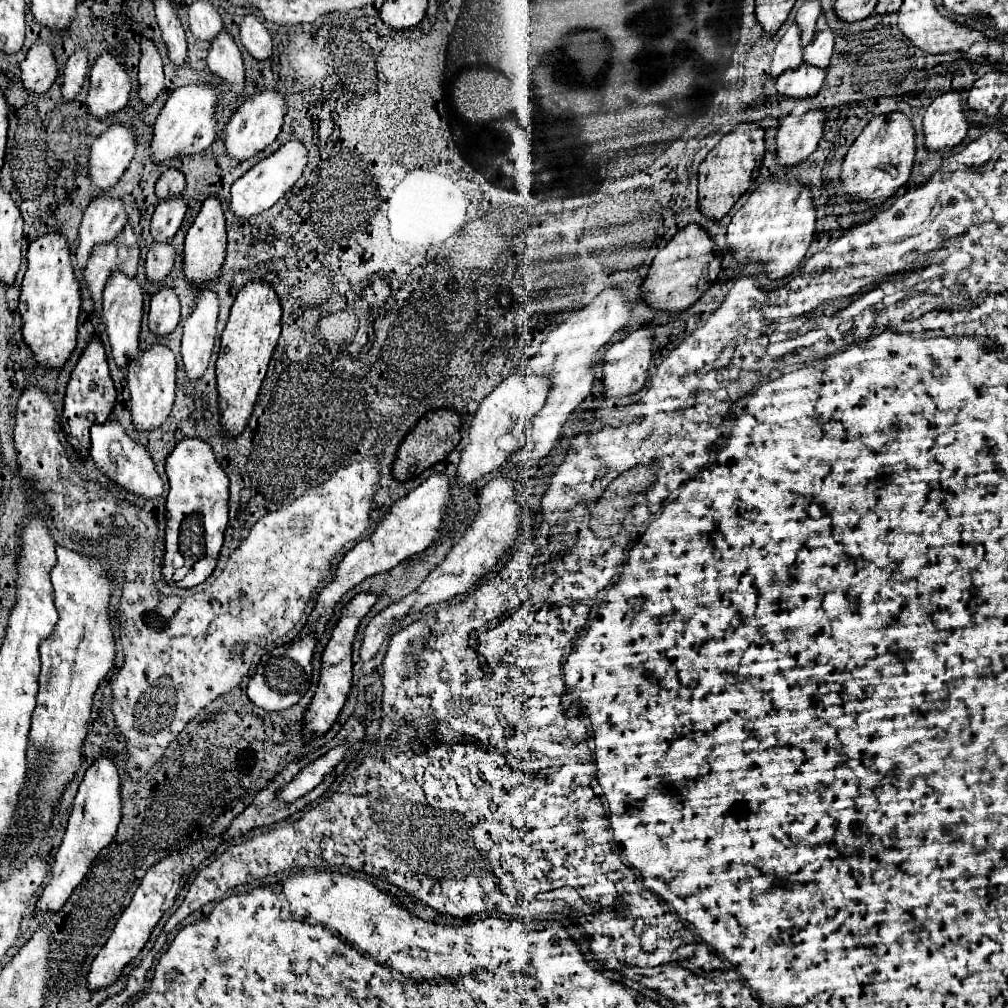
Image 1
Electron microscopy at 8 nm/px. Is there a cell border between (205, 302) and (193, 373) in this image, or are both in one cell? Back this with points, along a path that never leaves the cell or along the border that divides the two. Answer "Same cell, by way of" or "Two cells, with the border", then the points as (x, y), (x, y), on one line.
Same cell, by way of (201, 338)

